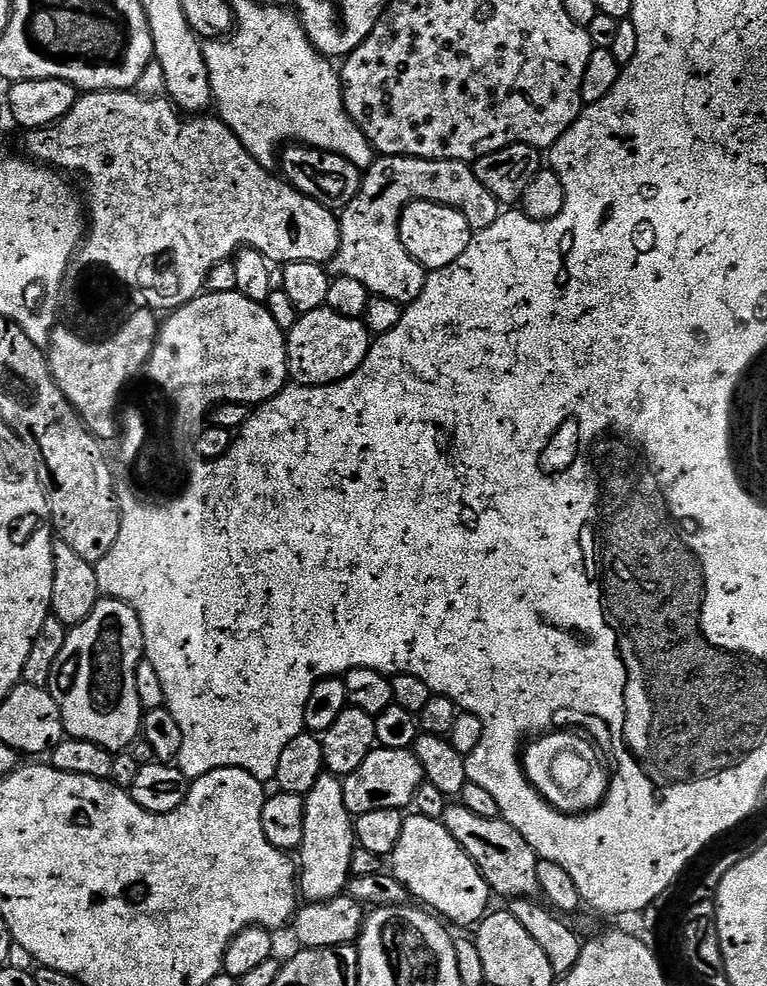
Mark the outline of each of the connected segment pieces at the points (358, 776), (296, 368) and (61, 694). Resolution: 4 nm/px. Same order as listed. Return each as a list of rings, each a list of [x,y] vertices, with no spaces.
[[[376,746],[366,758],[366,762],[362,762],[362,766],[354,770],[354,774],[343,777],[343,782],[346,810],[352,813],[353,817],[358,817],[370,814],[370,810],[407,809],[418,786],[425,783],[425,778],[415,751]]]
[[[326,306],[303,313],[291,332],[287,333],[288,374],[296,384],[317,388],[345,380],[366,358],[370,347],[370,333],[363,319],[346,318]]]
[[[107,598],[97,600],[94,610],[90,610],[84,621],[69,631],[62,646],[62,654],[58,654],[58,662],[54,662],[54,670],[48,679],[47,689],[54,702],[58,702],[65,737],[94,742],[113,754],[125,751],[125,748],[137,740],[146,709],[142,706],[142,702],[138,702],[134,674],[143,659],[144,639],[138,614],[134,614],[132,607],[123,604],[121,600]]]

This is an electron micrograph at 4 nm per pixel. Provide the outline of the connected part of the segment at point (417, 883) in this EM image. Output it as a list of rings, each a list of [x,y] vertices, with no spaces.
[[[415,814],[405,815],[402,834],[398,837],[398,846],[394,846],[390,863],[392,875],[406,886],[413,901],[445,921],[475,926],[489,911],[490,889],[486,878],[467,856],[466,850],[444,829],[441,821]]]

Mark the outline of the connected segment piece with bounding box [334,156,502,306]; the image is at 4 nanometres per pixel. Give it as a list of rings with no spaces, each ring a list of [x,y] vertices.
[[[380,156],[363,173],[354,199],[339,213],[340,245],[335,270],[362,282],[373,296],[390,298],[401,306],[412,304],[422,294],[426,270],[402,246],[400,215],[407,204],[429,200],[458,210],[473,230],[489,228],[500,217],[499,200],[478,182],[476,169],[462,160],[423,160],[417,156]]]

